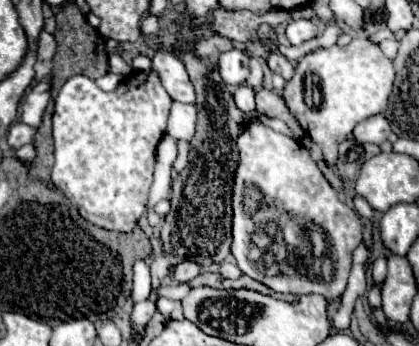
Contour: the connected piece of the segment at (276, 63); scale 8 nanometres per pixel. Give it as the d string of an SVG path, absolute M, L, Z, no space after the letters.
M270 53L270 55L268 55L268 65L270 65L270 69L272 69L274 73L280 73L286 81L290 81L290 77L294 75L292 63L290 63L286 57L282 57L280 53Z

